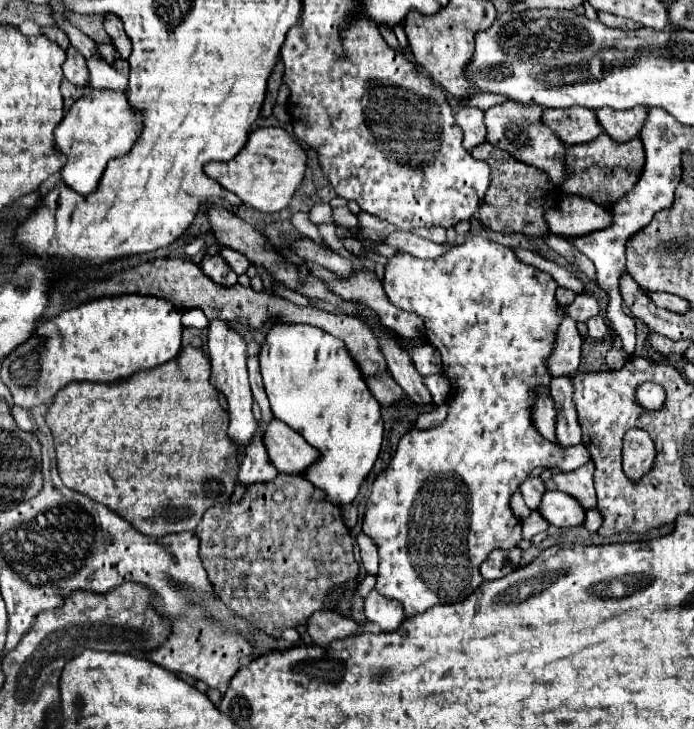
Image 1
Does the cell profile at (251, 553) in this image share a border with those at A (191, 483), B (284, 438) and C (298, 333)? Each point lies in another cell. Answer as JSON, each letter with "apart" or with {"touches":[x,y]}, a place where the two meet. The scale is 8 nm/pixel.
{"A":{"touches":[206,510]},"B":{"touches":[290,474]},"C":{"touches":[321,491]}}

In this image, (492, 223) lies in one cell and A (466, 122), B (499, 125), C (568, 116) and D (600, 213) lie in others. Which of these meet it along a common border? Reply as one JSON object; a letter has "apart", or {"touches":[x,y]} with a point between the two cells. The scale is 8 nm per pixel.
{"A":{"touches":[477,144]},"B":{"touches":[525,163]},"C":"apart","D":{"touches":[547,210]}}

